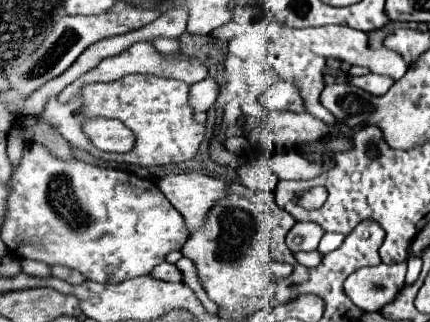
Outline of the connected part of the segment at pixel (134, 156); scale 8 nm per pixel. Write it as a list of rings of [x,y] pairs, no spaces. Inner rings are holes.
[[[126,75],[118,81],[110,83],[90,83],[82,87],[78,97],[68,101],[66,105],[56,103],[52,99],[42,117],[54,125],[54,129],[74,147],[90,151],[94,157],[116,161],[116,163],[128,163],[128,165],[140,165],[140,167],[152,167],[152,165],[168,165],[168,163],[180,163],[198,151],[198,145],[204,137],[204,125],[194,121],[194,111],[188,105],[188,85],[176,83],[176,79],[162,79],[152,75]],[[94,117],[106,117],[106,119],[118,119],[136,135],[136,145],[130,153],[104,153],[92,145],[92,141],[82,131],[82,123]]]

